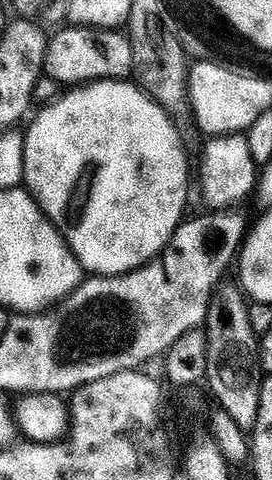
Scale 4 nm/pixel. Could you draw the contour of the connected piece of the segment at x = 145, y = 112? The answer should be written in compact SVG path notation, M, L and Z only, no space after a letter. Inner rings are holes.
M99 81L89 85L79 86L77 89L70 89L65 92L63 99L55 101L51 107L46 107L38 116L33 116L34 124L24 131L25 147L23 149L23 173L25 190L34 196L46 218L55 225L62 223L74 223L70 228L65 228L64 238L70 246L70 252L78 258L87 272L95 276L102 276L102 267L110 263L110 276L123 275L126 272L134 271L145 266L151 260L157 260L165 248L169 245L180 223L183 222L186 214L186 198L190 195L190 163L186 160L186 151L182 148L182 139L174 128L174 123L166 108L155 103L141 87L130 81ZM98 251L114 251L110 259L102 259Z

